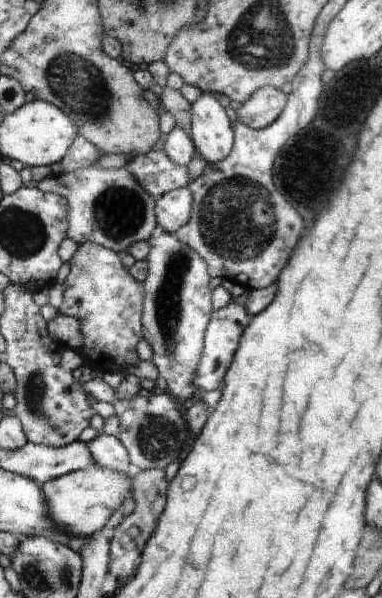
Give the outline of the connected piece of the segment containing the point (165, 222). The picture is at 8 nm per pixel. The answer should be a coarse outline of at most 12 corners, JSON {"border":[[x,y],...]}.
{"border":[[188,186],[159,197],[158,227],[176,234],[188,223]]}

